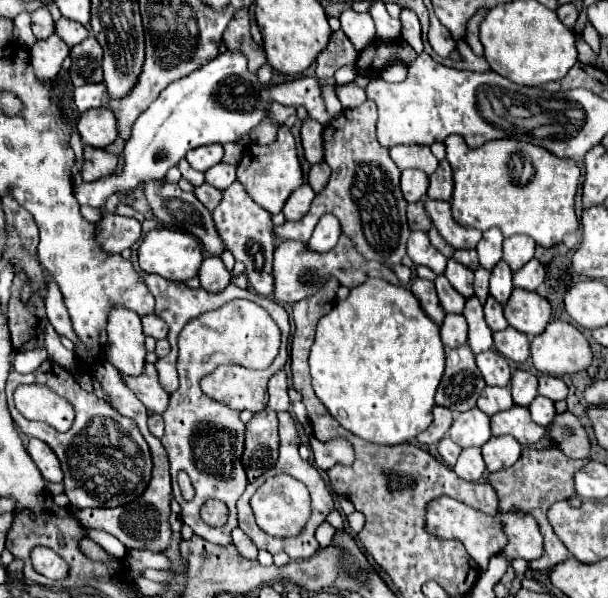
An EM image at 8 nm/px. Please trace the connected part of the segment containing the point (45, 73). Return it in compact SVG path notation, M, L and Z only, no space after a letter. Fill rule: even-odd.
M52 35L44 41L36 41L36 45L30 49L30 63L34 67L36 79L40 81L54 79L68 53L70 47L58 35Z

